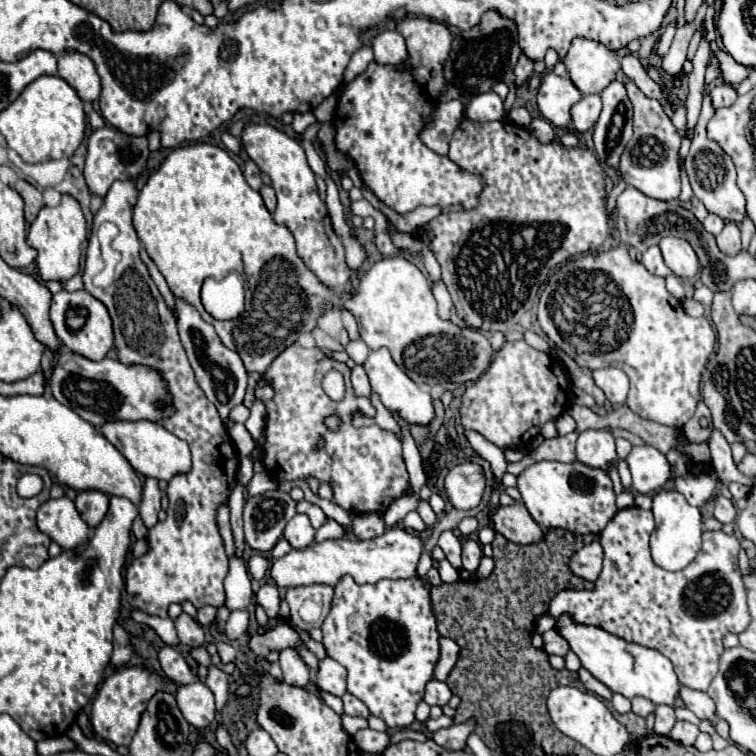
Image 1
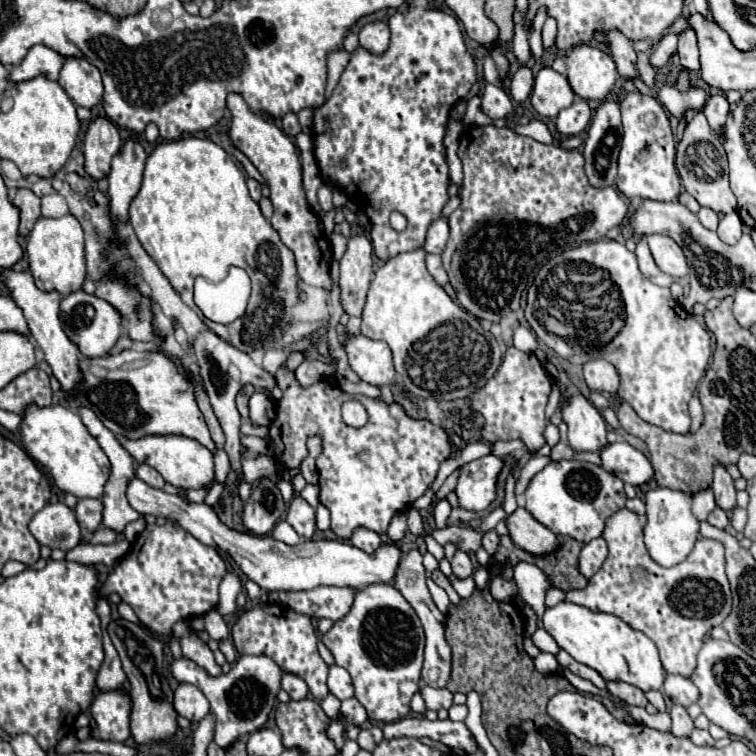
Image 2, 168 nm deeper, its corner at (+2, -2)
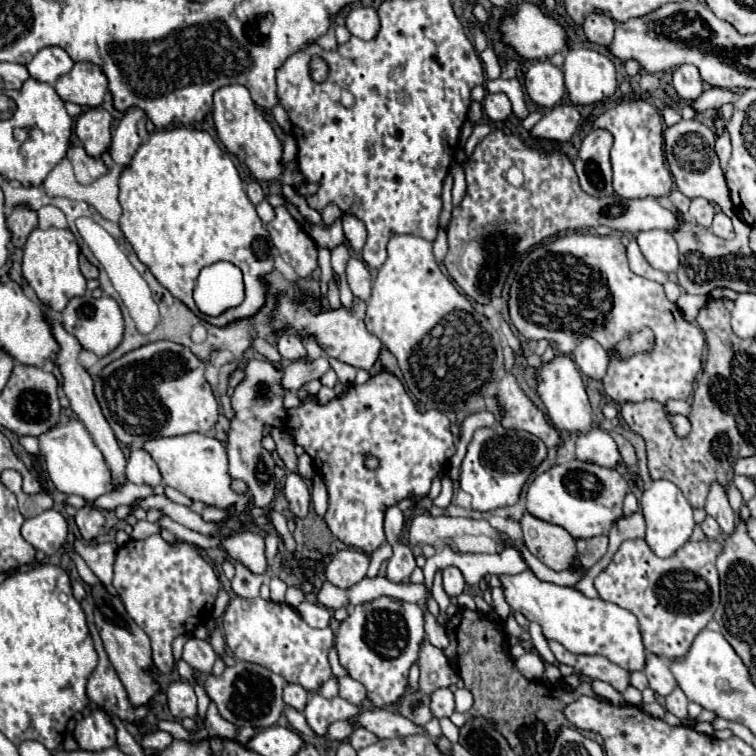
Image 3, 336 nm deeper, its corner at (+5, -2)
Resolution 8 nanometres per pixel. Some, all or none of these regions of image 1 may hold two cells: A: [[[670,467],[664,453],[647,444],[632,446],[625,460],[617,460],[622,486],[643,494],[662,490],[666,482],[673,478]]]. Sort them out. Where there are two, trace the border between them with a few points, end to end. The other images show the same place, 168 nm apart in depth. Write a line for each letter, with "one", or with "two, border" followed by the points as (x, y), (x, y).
A: two, border (625, 459), (632, 480), (632, 488)

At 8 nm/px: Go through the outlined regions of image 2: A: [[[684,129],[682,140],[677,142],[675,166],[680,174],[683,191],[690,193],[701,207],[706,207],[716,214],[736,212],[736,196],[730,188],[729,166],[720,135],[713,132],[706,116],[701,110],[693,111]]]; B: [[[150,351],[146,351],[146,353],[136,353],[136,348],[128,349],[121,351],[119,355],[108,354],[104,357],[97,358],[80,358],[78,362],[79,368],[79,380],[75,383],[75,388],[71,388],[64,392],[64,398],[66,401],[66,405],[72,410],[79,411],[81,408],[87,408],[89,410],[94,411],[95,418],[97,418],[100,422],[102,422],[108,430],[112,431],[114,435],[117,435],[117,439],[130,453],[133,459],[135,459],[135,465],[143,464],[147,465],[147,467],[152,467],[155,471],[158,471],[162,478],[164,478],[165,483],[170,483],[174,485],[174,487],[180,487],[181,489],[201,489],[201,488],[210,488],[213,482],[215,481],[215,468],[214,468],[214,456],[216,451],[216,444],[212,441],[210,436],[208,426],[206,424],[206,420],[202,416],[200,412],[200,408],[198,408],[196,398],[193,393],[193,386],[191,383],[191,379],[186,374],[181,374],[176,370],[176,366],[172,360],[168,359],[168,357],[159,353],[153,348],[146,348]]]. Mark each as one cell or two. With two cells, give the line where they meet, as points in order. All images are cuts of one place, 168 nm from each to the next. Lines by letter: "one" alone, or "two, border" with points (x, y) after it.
A: one
B: two, border (117, 436), (123, 434), (137, 438), (143, 434), (183, 434), (195, 438), (213, 453)

